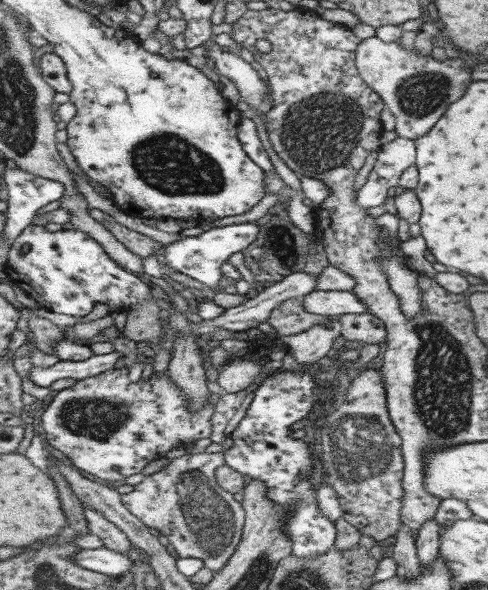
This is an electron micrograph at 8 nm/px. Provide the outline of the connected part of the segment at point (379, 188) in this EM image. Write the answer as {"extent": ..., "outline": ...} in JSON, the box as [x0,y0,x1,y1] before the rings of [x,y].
{"extent":[358,136,417,208],"outline":[[[396,136],[395,141],[382,146],[365,184],[358,190],[358,204],[366,208],[381,206],[390,187],[399,185],[404,171],[416,161],[417,147],[412,139]]]}

